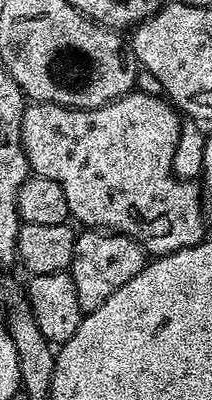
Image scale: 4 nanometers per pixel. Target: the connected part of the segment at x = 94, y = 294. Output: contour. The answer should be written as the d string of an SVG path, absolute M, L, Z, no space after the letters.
M108 230L82 231L75 242L71 269L82 313L103 306L103 302L107 302L107 298L111 298L111 294L115 294L115 290L119 290L119 286L131 282L131 278L135 278L135 274L139 274L139 270L143 270L146 263L145 249L130 236L123 236L120 232Z

